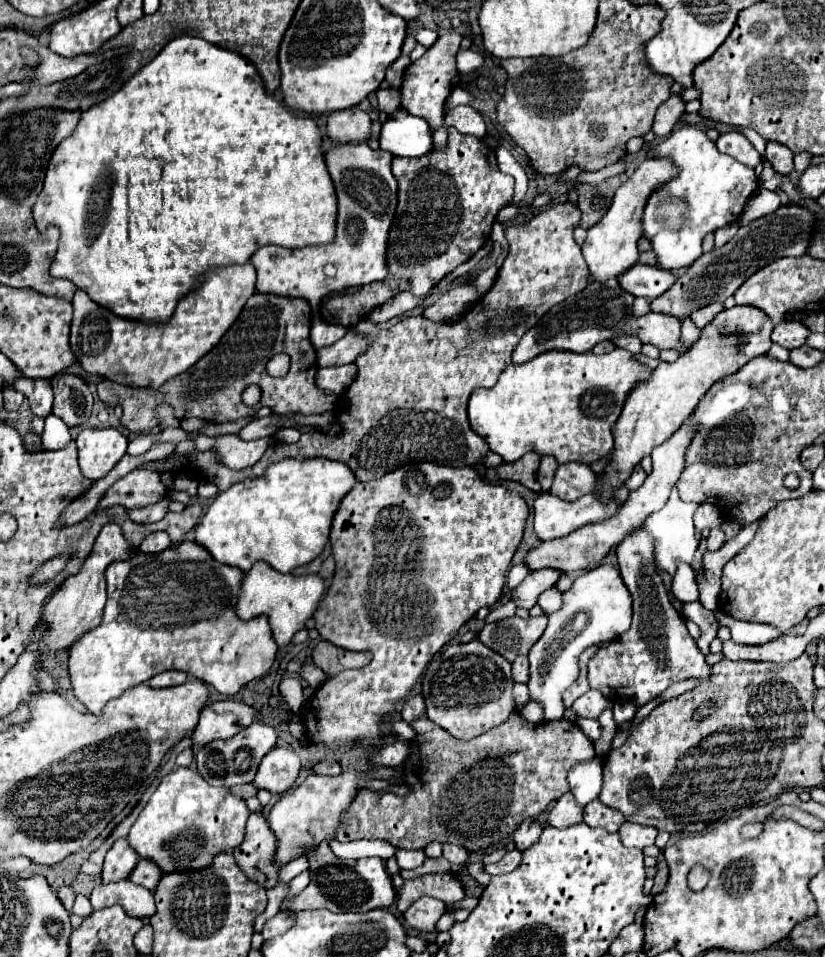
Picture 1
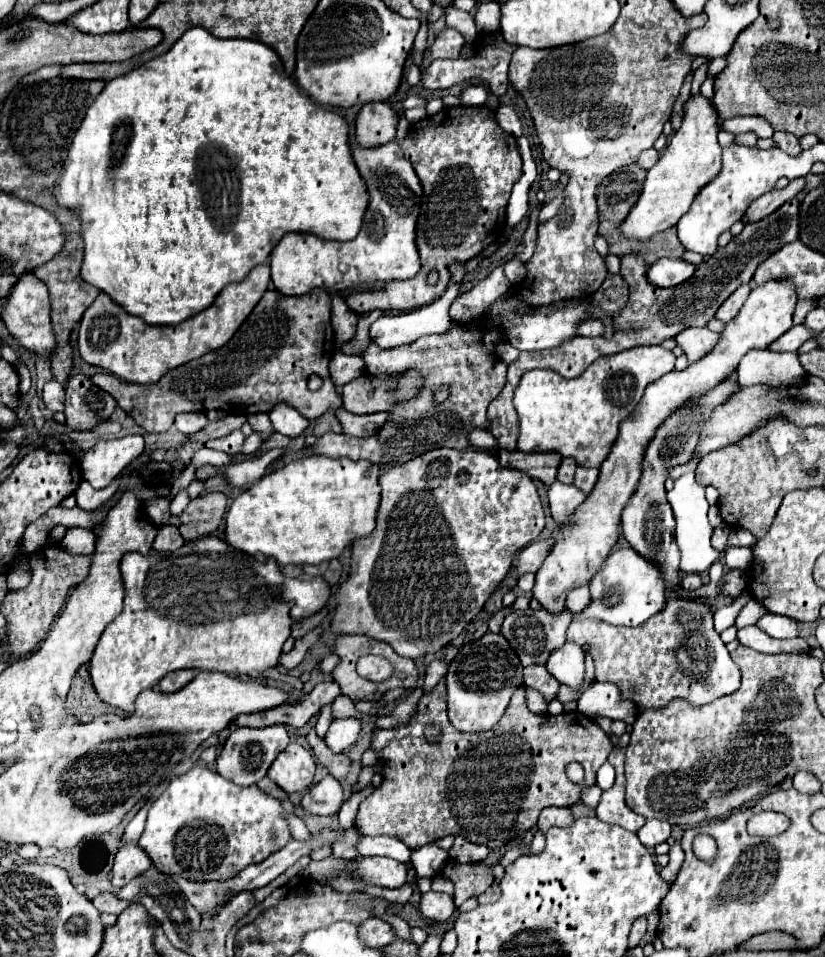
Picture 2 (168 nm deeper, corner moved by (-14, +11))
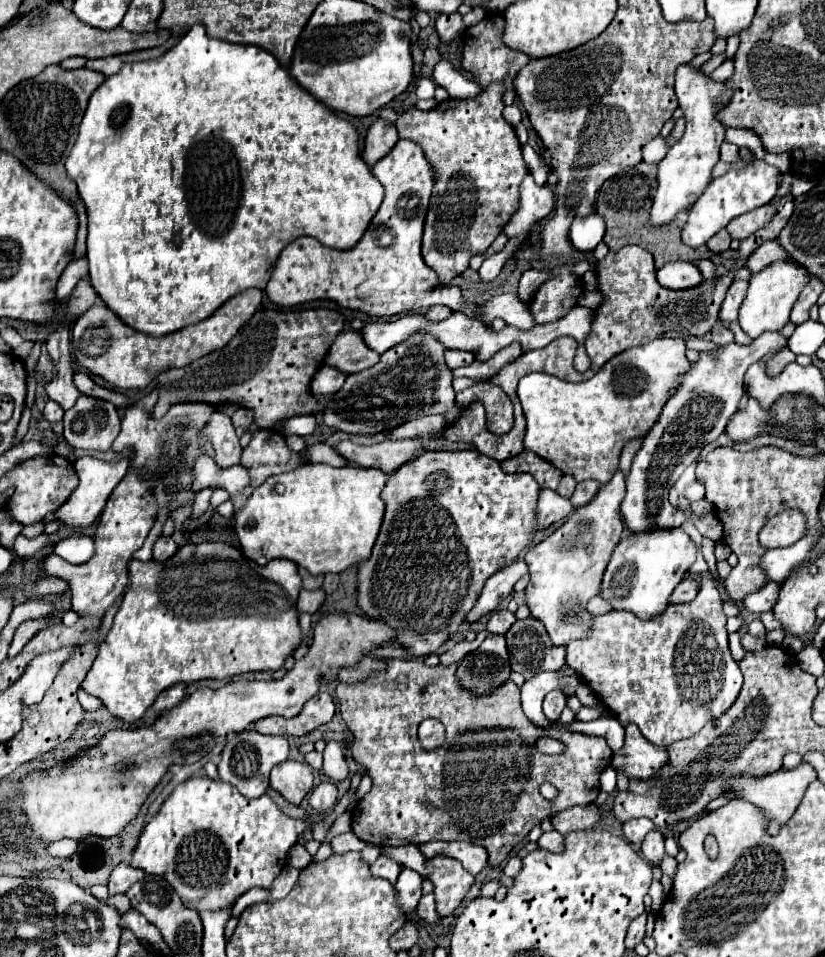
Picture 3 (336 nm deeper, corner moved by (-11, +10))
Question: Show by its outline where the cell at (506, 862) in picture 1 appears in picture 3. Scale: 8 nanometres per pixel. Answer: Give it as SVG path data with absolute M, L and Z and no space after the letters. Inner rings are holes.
M544 832L538 840L538 846L544 848L544 850L550 850L550 852L560 852L564 848L564 836L558 834L558 832Z

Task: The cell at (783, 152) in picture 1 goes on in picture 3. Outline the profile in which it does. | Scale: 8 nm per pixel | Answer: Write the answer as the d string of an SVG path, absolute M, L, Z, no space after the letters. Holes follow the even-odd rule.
M766 152L764 160L768 164L780 166L780 170L784 170L784 172L790 172L790 168L792 168L792 156L790 154L772 154L772 152Z

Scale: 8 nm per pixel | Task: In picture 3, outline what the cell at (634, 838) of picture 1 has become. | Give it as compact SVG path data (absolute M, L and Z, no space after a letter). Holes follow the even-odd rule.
M658 830L648 832L646 838L644 838L644 842L642 842L642 854L644 854L644 858L650 864L658 866L660 864L660 858L666 854L664 852L664 834L658 832Z

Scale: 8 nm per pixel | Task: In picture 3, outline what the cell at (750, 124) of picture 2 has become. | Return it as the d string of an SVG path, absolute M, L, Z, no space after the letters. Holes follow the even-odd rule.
M726 128L726 142L736 144L740 148L748 148L756 154L756 158L764 156L764 148L762 148L762 140L754 130L746 130L746 128Z

